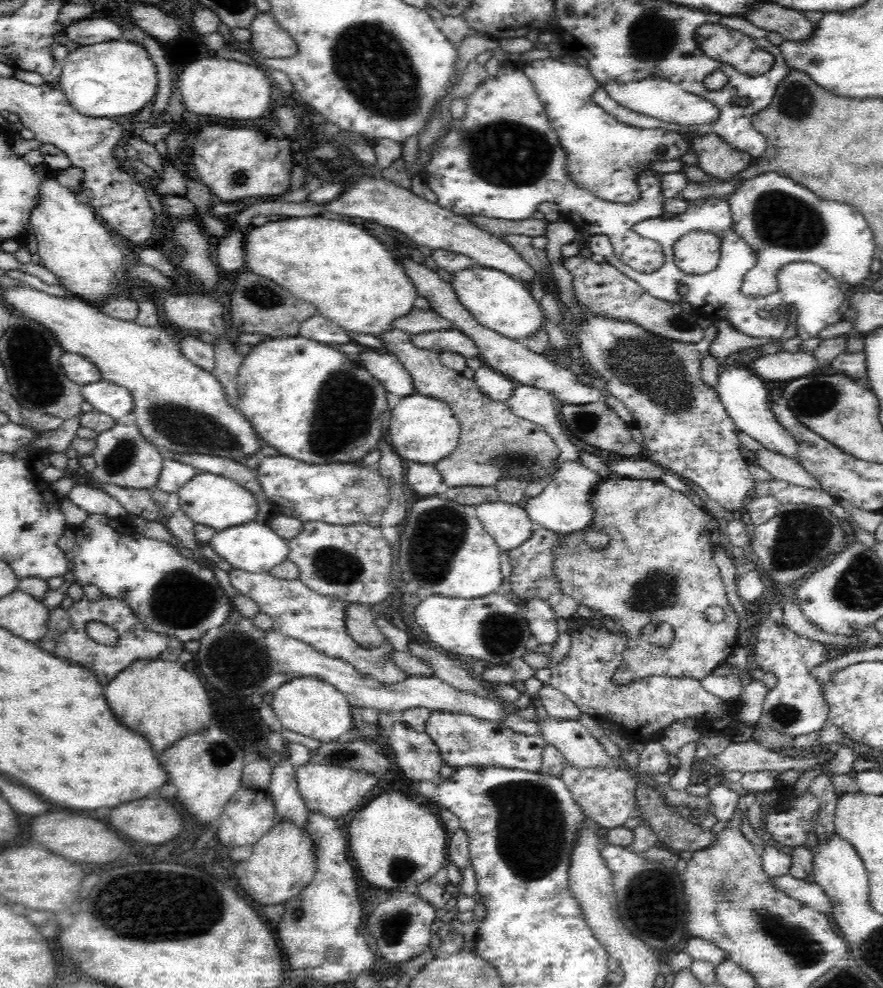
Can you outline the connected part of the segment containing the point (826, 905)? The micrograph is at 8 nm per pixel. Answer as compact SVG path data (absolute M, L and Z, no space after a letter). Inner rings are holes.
M790 873L784 874L784 876L772 877L771 880L776 888L780 888L780 891L784 891L788 896L799 900L806 906L816 910L816 912L827 915L832 913L832 908L834 908L832 899L815 882L808 883L804 879L794 878Z

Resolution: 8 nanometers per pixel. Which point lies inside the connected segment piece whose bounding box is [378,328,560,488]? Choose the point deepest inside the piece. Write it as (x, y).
(494, 443)

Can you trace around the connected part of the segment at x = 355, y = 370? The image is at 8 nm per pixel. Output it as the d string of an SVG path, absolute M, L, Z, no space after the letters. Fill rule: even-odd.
M302 336L297 337L276 337L273 339L266 338L253 346L252 351L243 358L243 363L237 372L237 393L238 408L240 412L250 421L260 440L264 445L273 446L281 455L294 457L308 463L328 464L332 461L353 461L362 459L365 454L376 449L376 444L382 434L382 414L388 410L388 400L386 399L386 388L376 377L368 372L367 368L362 367L356 362L352 362L344 352L330 348L326 344L320 344L318 341L307 340Z

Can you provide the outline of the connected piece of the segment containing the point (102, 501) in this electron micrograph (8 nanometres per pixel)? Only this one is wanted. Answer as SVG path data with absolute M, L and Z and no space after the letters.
M76 485L64 497L88 513L109 517L125 517L125 510L118 499L92 485Z

